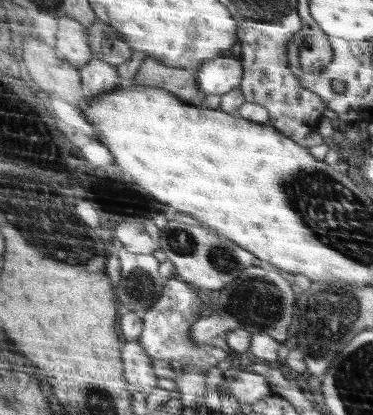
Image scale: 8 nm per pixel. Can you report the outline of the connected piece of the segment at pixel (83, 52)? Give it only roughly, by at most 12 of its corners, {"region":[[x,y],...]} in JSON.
{"region":[[60,16],[56,56],[82,67],[90,58],[87,27]]}

